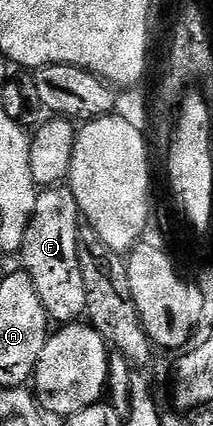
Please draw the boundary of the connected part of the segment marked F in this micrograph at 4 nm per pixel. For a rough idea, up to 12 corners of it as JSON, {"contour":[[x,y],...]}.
{"contour":[[40,191],[21,249],[48,317],[87,311],[79,203]]}

